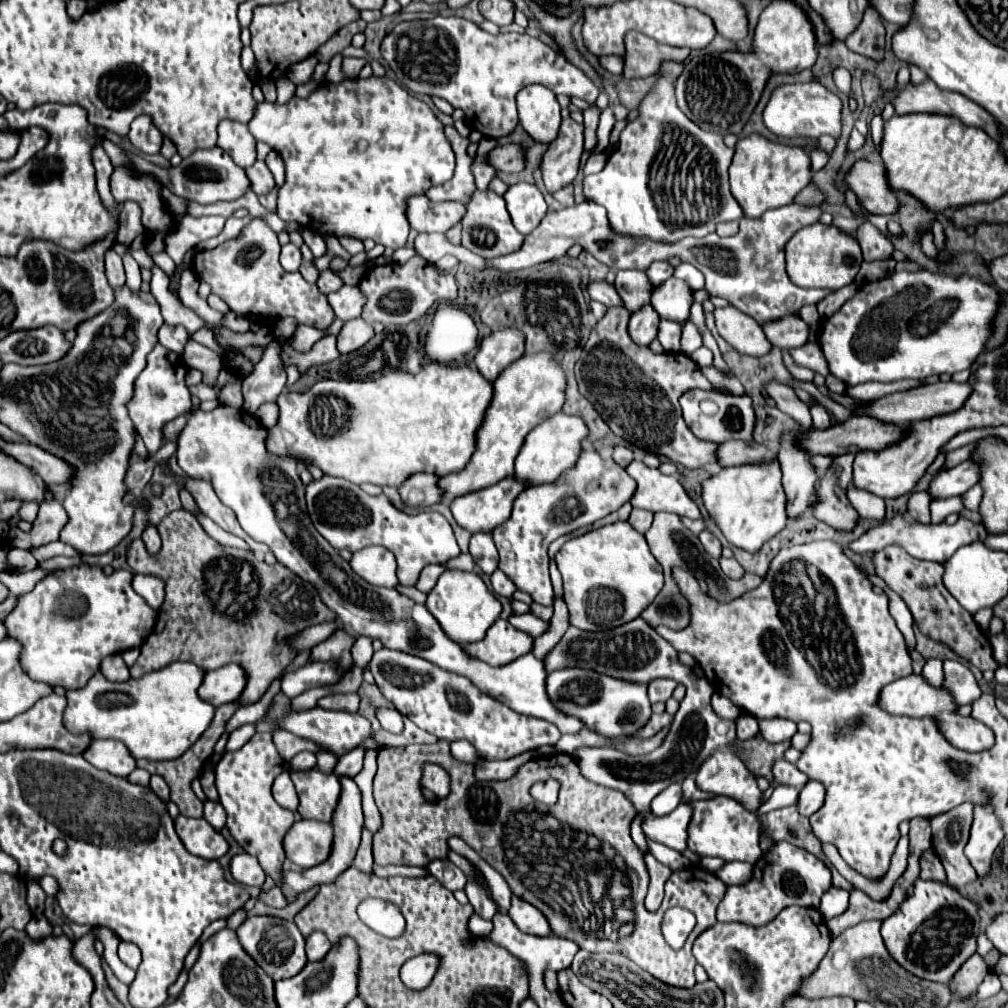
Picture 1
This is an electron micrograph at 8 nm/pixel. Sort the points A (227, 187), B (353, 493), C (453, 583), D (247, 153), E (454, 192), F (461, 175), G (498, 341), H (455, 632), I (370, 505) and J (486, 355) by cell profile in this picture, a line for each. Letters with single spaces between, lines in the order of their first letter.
A
B I
C H
D
E F
G J

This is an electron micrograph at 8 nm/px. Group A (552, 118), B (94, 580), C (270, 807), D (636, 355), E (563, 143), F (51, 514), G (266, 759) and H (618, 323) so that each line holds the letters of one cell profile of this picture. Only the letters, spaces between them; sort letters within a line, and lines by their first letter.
A
B
C G
D H
E
F

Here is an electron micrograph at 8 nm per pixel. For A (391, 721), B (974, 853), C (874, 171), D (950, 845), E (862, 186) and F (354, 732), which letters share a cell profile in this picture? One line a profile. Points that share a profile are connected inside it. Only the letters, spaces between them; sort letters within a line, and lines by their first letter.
A
B
C E
D
F

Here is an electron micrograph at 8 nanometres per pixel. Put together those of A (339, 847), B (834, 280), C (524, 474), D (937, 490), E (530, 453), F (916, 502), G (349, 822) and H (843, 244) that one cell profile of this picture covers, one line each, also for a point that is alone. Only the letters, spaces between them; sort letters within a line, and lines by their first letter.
A G
B H
C E
D
F

